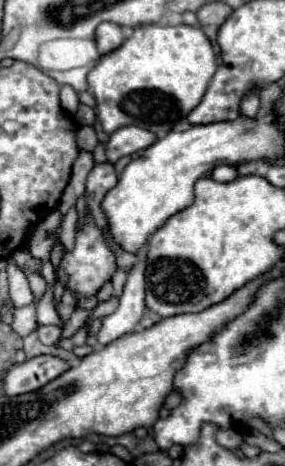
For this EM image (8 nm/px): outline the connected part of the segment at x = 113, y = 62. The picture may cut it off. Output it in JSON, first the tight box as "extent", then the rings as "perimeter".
{"extent":[88,24,218,138],"perimeter":[[[186,24],[136,26],[134,34],[128,40],[124,40],[120,48],[100,56],[96,66],[88,72],[88,86],[96,100],[96,118],[102,124],[106,134],[122,126],[140,126],[154,132],[158,138],[162,138],[170,130],[174,130],[176,122],[186,118],[188,112],[200,104],[206,92],[206,86],[216,70],[218,70],[218,62],[216,62],[212,44],[198,26],[186,26]]]}

